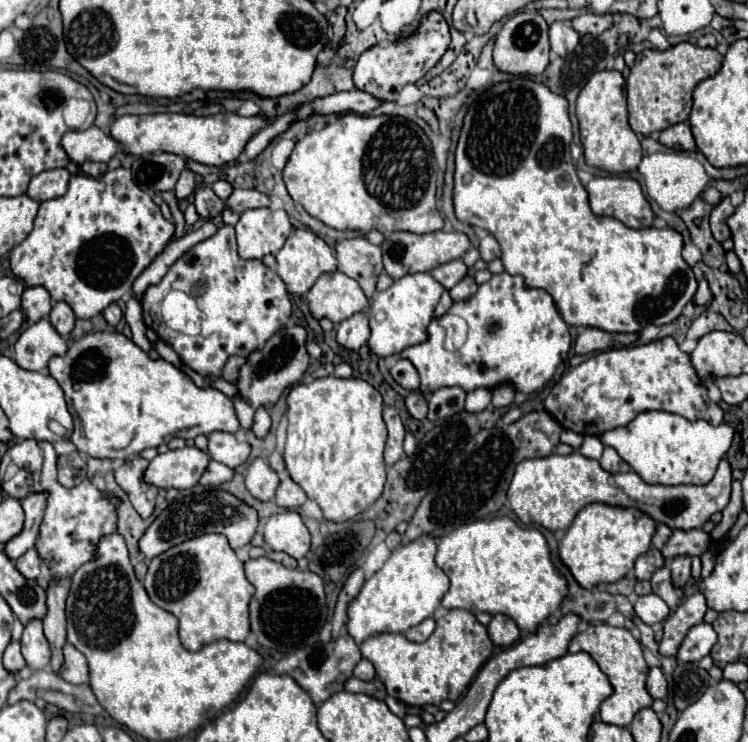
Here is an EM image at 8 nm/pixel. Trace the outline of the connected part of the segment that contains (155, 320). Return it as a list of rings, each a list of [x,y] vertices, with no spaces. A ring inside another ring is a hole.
[[[222,226],[212,238],[206,238],[200,244],[196,244],[192,250],[184,252],[172,264],[172,268],[168,268],[168,272],[160,280],[160,284],[148,286],[142,296],[142,316],[144,316],[146,328],[152,328],[158,334],[158,338],[168,342],[176,350],[176,354],[182,358],[182,362],[188,368],[192,368],[196,374],[200,374],[206,380],[220,376],[228,356],[244,356],[246,358],[256,348],[262,348],[272,334],[276,334],[280,328],[284,328],[288,324],[290,312],[292,312],[292,304],[290,304],[288,290],[286,290],[286,284],[282,282],[282,278],[274,270],[266,268],[260,260],[244,260],[238,256],[234,226]],[[170,290],[182,290],[198,300],[200,310],[206,314],[206,320],[202,322],[202,332],[198,336],[184,336],[180,332],[170,330],[164,324],[164,320],[160,316],[160,302],[164,300],[164,296]]]

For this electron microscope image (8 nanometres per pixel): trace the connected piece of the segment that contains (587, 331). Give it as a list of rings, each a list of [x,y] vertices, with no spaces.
[[[584,328],[574,342],[574,352],[576,354],[590,354],[596,350],[606,350],[616,346],[616,334],[598,330],[598,328]]]

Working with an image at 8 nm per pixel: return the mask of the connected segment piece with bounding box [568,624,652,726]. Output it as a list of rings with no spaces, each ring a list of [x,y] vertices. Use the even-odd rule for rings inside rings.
[[[590,624],[570,640],[568,652],[580,652],[580,650],[588,652],[596,660],[600,670],[610,678],[610,684],[614,686],[614,694],[600,706],[602,722],[614,726],[628,726],[638,710],[652,706],[652,696],[646,692],[648,664],[642,654],[642,644],[630,634],[630,630],[614,628],[608,624],[596,624],[596,626]]]

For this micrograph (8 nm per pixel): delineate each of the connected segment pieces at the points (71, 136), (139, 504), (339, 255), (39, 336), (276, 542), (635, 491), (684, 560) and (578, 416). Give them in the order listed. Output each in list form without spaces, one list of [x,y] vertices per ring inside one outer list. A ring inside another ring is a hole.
[[[90,126],[86,130],[70,130],[70,132],[66,132],[64,138],[62,138],[62,146],[64,146],[66,154],[70,156],[70,160],[76,162],[76,164],[84,164],[88,160],[92,160],[92,162],[110,162],[110,158],[120,148],[120,144],[112,136],[104,134],[98,126]]]
[[[136,456],[128,462],[124,462],[116,470],[116,482],[128,494],[134,510],[140,514],[142,520],[150,518],[150,514],[154,512],[154,502],[156,502],[154,498],[158,494],[158,488],[146,484],[144,478],[142,478],[146,466],[148,466],[148,460]]]
[[[366,238],[342,240],[336,246],[336,260],[338,272],[344,272],[346,276],[354,278],[364,290],[364,294],[372,298],[372,294],[376,292],[378,276],[384,270],[380,246],[374,246]]]
[[[40,320],[20,334],[14,352],[14,360],[18,366],[40,372],[46,370],[52,356],[66,352],[66,342],[60,338],[60,334],[52,328],[48,320]]]
[[[296,510],[270,516],[264,526],[264,540],[272,550],[282,550],[296,560],[310,550],[310,532]]]
[[[580,452],[568,456],[550,454],[546,458],[522,460],[516,466],[512,482],[508,486],[508,504],[512,512],[526,526],[544,526],[548,530],[568,530],[578,510],[592,502],[604,502],[610,506],[632,506],[650,514],[656,522],[680,530],[702,528],[714,512],[722,512],[730,500],[732,474],[726,458],[720,460],[714,478],[704,486],[682,484],[682,486],[664,486],[664,484],[646,484],[636,472],[610,474],[604,472],[598,460],[590,460]]]
[[[676,556],[676,560],[668,560],[668,568],[672,570],[674,584],[684,586],[690,578],[690,556]]]
[[[670,336],[650,344],[612,348],[590,356],[560,378],[544,400],[544,408],[560,426],[586,436],[600,436],[606,430],[626,426],[644,410],[664,410],[686,420],[706,420],[714,426],[722,424],[720,406],[708,400],[706,386],[700,384],[690,356]]]

